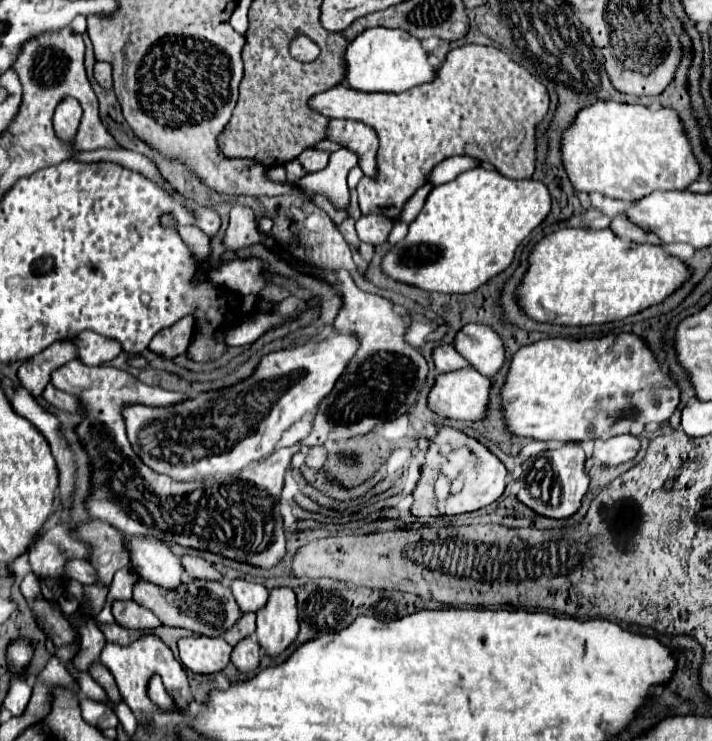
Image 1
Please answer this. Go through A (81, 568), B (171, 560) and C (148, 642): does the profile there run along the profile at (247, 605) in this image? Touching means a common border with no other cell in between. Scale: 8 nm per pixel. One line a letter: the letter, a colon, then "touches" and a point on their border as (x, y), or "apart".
A: apart
B: apart
C: apart

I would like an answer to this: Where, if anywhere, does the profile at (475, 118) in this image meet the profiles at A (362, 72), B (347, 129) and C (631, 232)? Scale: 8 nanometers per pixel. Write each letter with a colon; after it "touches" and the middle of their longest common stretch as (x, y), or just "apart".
A: touches (391, 92)
B: touches (378, 140)
C: apart

